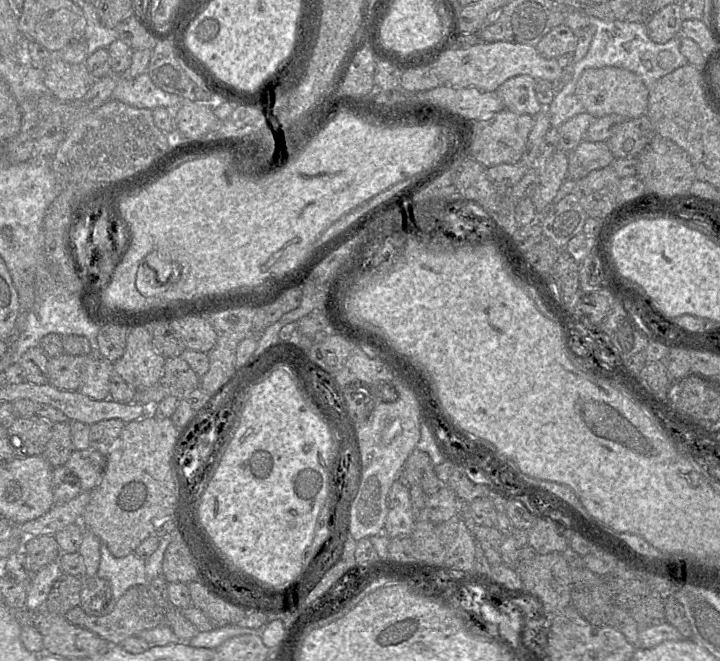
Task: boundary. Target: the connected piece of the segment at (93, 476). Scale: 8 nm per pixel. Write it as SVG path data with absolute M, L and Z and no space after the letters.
M86 449L73 450L64 466L78 476L82 491L93 491L100 483L104 464L105 454Z

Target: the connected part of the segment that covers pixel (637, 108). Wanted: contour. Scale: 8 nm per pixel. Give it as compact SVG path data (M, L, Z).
M618 67L590 68L580 76L576 85L576 96L582 102L584 111L594 117L609 114L635 119L646 115L650 88L635 73Z

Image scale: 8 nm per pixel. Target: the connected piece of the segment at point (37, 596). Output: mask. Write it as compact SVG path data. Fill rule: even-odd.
M59 560L50 563L37 573L31 575L25 609L28 611L42 609L54 583L61 575L62 570Z

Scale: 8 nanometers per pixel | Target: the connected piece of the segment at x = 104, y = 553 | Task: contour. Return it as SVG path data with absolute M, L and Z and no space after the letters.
M102 543L96 576L109 582L115 602L130 588L148 585L145 560L135 553L122 558L114 557L107 546Z

